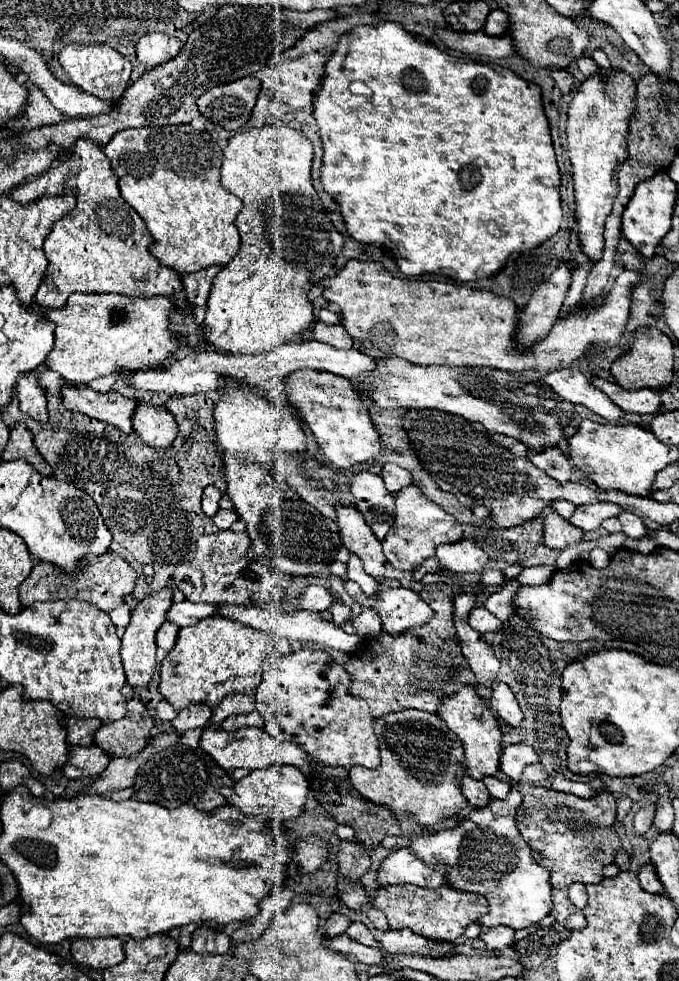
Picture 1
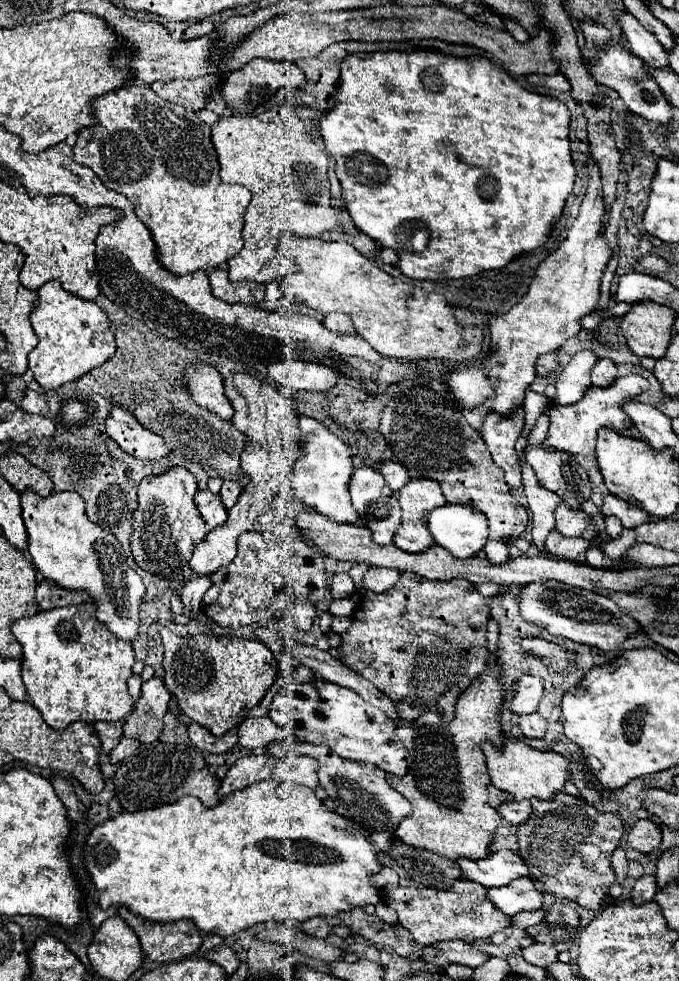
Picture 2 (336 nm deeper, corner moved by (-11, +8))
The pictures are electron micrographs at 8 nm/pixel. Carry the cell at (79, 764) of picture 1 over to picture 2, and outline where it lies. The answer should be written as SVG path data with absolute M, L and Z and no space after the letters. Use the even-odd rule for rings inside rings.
M122 738L122 740L118 742L118 746L110 752L110 762L112 762L112 764L122 762L122 760L128 758L138 746L140 746L138 740L134 740L134 738Z

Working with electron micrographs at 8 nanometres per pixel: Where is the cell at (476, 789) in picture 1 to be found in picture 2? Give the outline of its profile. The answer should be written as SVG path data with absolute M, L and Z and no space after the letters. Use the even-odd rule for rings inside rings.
M490 786L490 796L488 796L488 802L490 802L490 806L492 808L498 808L500 804L504 804L504 802L508 802L510 800L510 794L508 792L502 792L502 790L498 790L496 786Z

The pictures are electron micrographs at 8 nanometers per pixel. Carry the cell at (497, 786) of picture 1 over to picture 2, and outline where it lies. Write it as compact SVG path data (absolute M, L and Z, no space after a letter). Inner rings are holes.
M522 800L522 802L506 802L502 806L496 808L498 814L508 822L508 824L524 824L524 820L528 820L528 816L532 814L532 808L530 808L530 802L528 800Z

